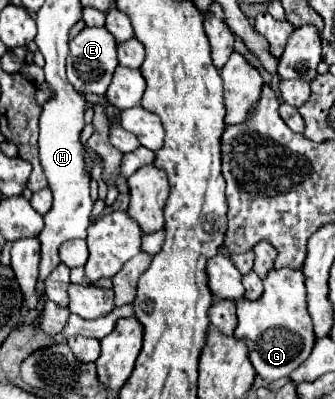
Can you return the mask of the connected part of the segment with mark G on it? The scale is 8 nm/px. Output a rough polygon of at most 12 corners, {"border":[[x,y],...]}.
{"border":[[272,269],[240,299],[234,335],[264,381],[288,377],[316,337],[302,271]]}

